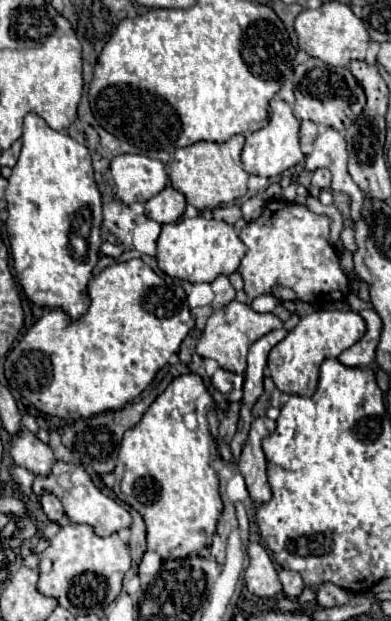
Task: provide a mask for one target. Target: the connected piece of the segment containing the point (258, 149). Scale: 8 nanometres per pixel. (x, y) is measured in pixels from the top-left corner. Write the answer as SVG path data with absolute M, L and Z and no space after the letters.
M273 99L271 101L271 117L269 123L247 135L243 153L241 153L241 161L243 161L243 169L249 175L259 175L259 177L277 177L283 171L295 167L297 163L301 163L305 159L301 147L299 147L299 121L293 115L291 105L287 105L281 99Z

